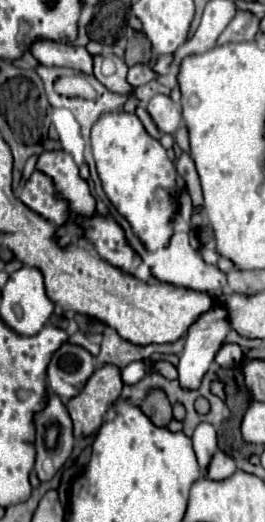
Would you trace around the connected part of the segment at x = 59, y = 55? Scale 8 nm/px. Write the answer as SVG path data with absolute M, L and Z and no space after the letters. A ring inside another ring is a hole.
M36 42L30 50L44 66L66 66L84 74L94 74L94 56L80 46L62 42Z

